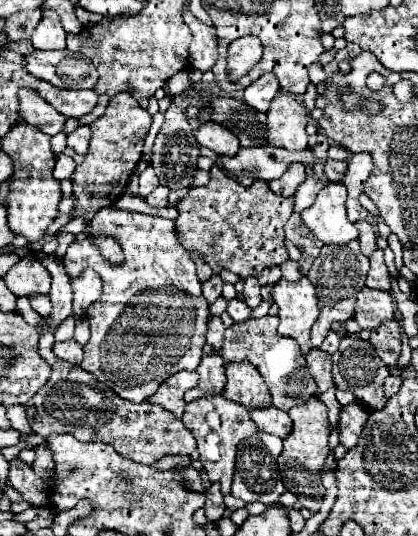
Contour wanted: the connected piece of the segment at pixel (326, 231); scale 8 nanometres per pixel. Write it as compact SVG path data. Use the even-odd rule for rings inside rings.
M328 184L318 192L316 202L302 210L304 224L324 244L348 244L358 240L358 228L346 218L346 186Z

